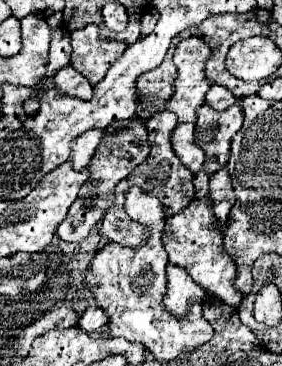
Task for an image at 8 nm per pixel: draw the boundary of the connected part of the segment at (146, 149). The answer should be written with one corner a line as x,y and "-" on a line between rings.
138,116
122,120
122,122
112,122
104,130
104,138
100,140
98,150
90,160
90,178
80,188
80,194
74,200
74,204
70,206
66,220
56,228
56,236
64,242
84,240
88,236
88,232
104,218
106,210
112,206
114,186
120,180
124,180
140,162
144,162
148,158
148,154
150,154
150,146
148,146
146,126
142,126

